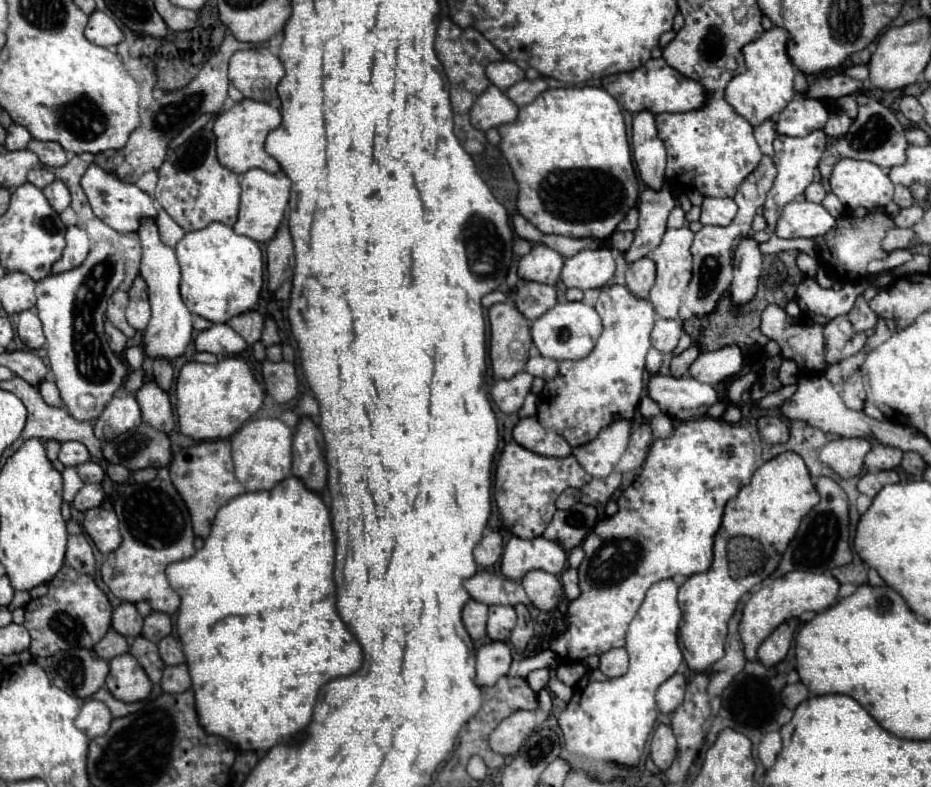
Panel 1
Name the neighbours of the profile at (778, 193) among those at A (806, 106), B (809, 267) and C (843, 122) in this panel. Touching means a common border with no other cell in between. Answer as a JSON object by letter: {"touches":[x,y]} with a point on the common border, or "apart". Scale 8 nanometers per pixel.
{"A":{"touches":[799,136]},"B":"apart","C":{"touches":[825,134]}}

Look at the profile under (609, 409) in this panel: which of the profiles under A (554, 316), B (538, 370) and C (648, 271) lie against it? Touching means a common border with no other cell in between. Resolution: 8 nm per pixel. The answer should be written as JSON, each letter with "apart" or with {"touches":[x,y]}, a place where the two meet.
{"A":{"touches":[595,342]},"B":{"touches":[556,373]},"C":{"touches":[634,295]}}

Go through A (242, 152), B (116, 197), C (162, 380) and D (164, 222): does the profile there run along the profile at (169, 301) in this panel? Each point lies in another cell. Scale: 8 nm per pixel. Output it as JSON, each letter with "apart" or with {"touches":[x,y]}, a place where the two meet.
{"A":"apart","B":{"touches":[143,220]},"C":{"touches":[161,358]},"D":{"touches":[160,237]}}

